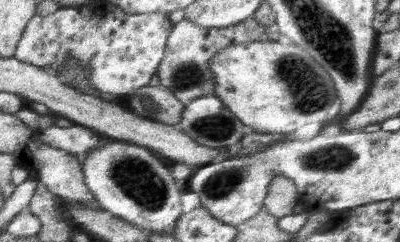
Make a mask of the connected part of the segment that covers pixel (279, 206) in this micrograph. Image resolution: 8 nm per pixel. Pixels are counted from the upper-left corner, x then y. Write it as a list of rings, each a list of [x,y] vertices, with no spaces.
[[[275,176],[275,180],[271,180],[263,208],[280,219],[288,214],[294,214],[292,210],[298,205],[298,197],[299,194],[293,181],[283,176]]]

